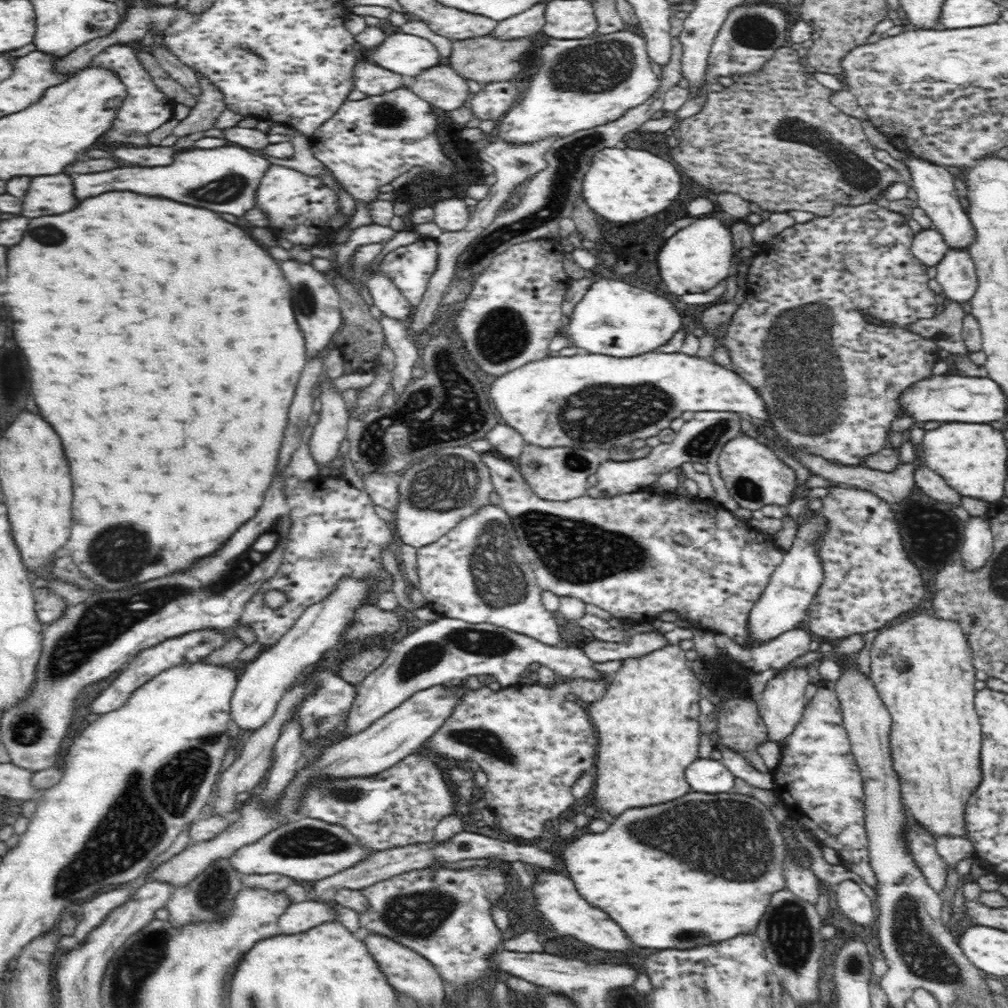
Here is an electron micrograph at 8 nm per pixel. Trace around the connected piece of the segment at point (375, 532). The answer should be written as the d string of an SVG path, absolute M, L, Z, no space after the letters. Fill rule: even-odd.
M317 476L309 481L287 478L290 504L290 532L282 564L272 578L251 598L243 610L239 624L247 624L262 645L273 644L295 625L296 619L315 602L333 590L337 579L345 575L368 575L383 571L378 592L391 590L393 576L383 567L381 548L392 546L392 525L376 513L375 504L365 490L350 485L344 477ZM280 590L287 596L283 606L272 610L264 603L264 593Z

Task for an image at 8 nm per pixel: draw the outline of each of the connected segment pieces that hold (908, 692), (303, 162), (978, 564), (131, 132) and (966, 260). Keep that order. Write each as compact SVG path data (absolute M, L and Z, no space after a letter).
M916 614L912 618L906 618L904 622L892 626L892 628L882 628L874 638L870 648L870 674L872 683L876 686L880 699L888 712L891 714L892 722L889 725L889 754L892 757L892 768L900 781L901 801L906 810L914 816L917 823L922 826L929 834L935 837L963 837L968 839L968 831L964 828L964 810L968 802L968 797L976 790L980 784L983 774L980 768L980 749L981 749L981 722L976 712L976 668L972 664L972 649L968 645L967 634L963 631L963 626L954 619L940 619L928 614Z
M274 122L274 126L272 126L266 134L289 136L289 141L292 143L294 149L293 155L289 159L268 158L268 161L272 162L272 164L285 166L286 168L313 177L320 177L322 174L326 174L326 166L324 166L323 162L320 162L311 151L312 144L310 143L310 138L302 135L294 126L284 126L283 122Z
M970 516L964 524L964 542L960 550L961 566L965 570L978 570L986 566L993 553L993 534L985 522L986 517Z
M112 45L102 50L94 58L91 58L85 68L105 69L105 72L112 72L113 76L125 86L125 94L122 97L121 105L117 107L113 121L109 129L98 138L108 148L112 144L128 144L136 147L148 146L148 134L160 128L162 124L168 123L174 117L176 102L168 99L164 93L152 83L152 77L136 58L136 48L131 46Z
M949 247L937 262L935 279L943 288L947 301L963 303L972 298L977 289L976 265L964 248Z

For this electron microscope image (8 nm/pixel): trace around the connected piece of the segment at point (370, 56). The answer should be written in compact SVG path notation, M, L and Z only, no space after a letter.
M388 32L384 42L364 52L364 56L370 62L406 78L440 65L440 53L433 43L402 32Z

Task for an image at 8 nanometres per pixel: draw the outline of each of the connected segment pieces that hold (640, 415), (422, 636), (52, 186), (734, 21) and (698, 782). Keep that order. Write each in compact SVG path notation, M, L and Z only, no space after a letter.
M680 351L664 354L664 352L652 352L652 354L644 354L644 356L636 356L636 358L615 358L608 357L603 354L582 354L577 356L548 356L536 362L528 362L524 366L520 366L517 370L509 371L502 376L496 378L496 382L492 382L489 396L492 398L493 405L497 409L498 414L506 420L505 424L518 430L527 444L536 445L542 448L559 448L560 446L580 446L584 450L613 450L630 445L634 440L646 440L650 436L657 434L670 426L670 422L676 417L680 417L686 411L700 413L703 411L730 411L742 414L748 418L752 418L760 424L767 426L768 417L765 416L765 405L761 401L760 395L741 377L738 377L732 370L724 368L712 360L696 358L695 356L687 356Z
M440 617L431 623L418 627L416 631L402 637L398 644L390 646L389 653L384 662L370 671L364 680L357 686L354 708L350 712L350 720L347 721L347 730L351 735L355 735L361 730L366 730L375 720L382 718L387 712L400 706L401 702L410 698L416 691L427 689L431 686L450 684L450 682L460 682L469 676L478 674L490 674L496 677L496 682L503 688L517 685L520 677L528 674L526 667L532 662L538 662L541 666L550 667L554 674L564 676L564 678L583 678L584 680L609 681L609 676L603 677L592 665L593 662L584 654L582 649L576 647L562 647L547 645L530 638L525 634L513 633L511 630L494 626L489 623L470 623L461 620L445 619Z
M58 174L52 178L32 177L31 182L32 188L30 192L26 192L28 196L22 198L24 216L38 218L38 216L50 216L50 214L64 214L78 206L70 176Z
M742 4L729 11L713 40L706 72L714 79L719 76L758 76L776 50L786 47L786 42L790 42L786 32L789 32L791 22L786 22L785 12L782 12L782 8L776 8L776 4Z
M698 757L686 768L686 780L693 791L720 794L733 791L735 776L715 759Z

